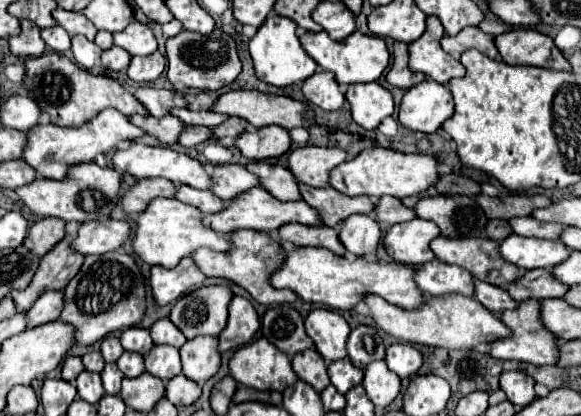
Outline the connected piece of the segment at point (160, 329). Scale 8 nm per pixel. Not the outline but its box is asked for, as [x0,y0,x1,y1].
[151,319,187,347]

